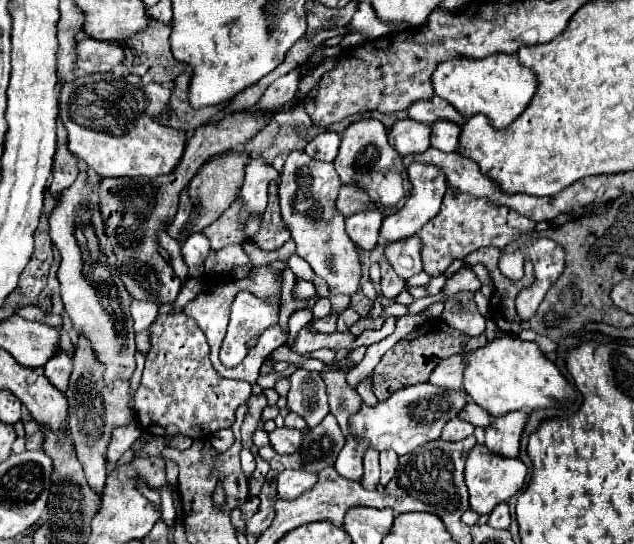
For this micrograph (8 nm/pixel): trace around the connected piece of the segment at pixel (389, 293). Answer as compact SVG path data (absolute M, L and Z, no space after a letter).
M379 261L381 267L381 293L387 299L395 299L403 289L405 289L405 281L387 265L387 261Z

